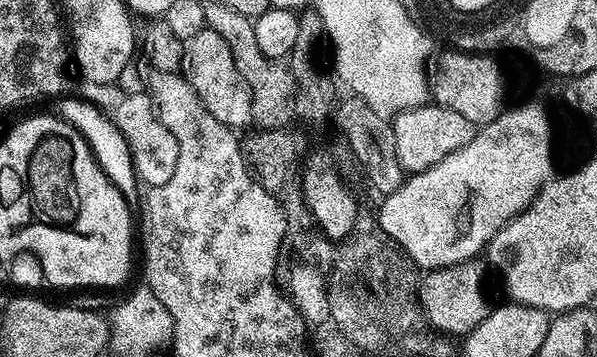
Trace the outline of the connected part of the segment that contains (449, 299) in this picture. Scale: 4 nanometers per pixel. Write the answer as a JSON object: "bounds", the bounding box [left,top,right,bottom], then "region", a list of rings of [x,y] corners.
{"bounds":[420,259,490,335],"region":[[[480,259],[447,265],[441,269],[429,269],[420,278],[420,308],[432,328],[445,335],[467,335],[478,323],[487,319],[490,312],[488,297],[484,294],[484,265]]]}

